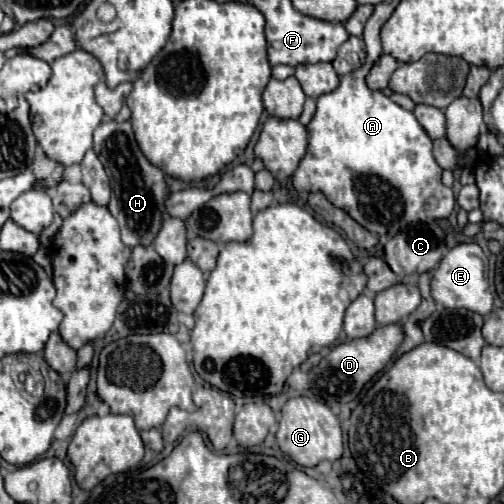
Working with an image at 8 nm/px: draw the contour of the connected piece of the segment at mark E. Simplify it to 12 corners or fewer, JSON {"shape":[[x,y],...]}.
{"shape":[[478,244],[454,246],[434,270],[432,298],[486,316],[494,293]]}

